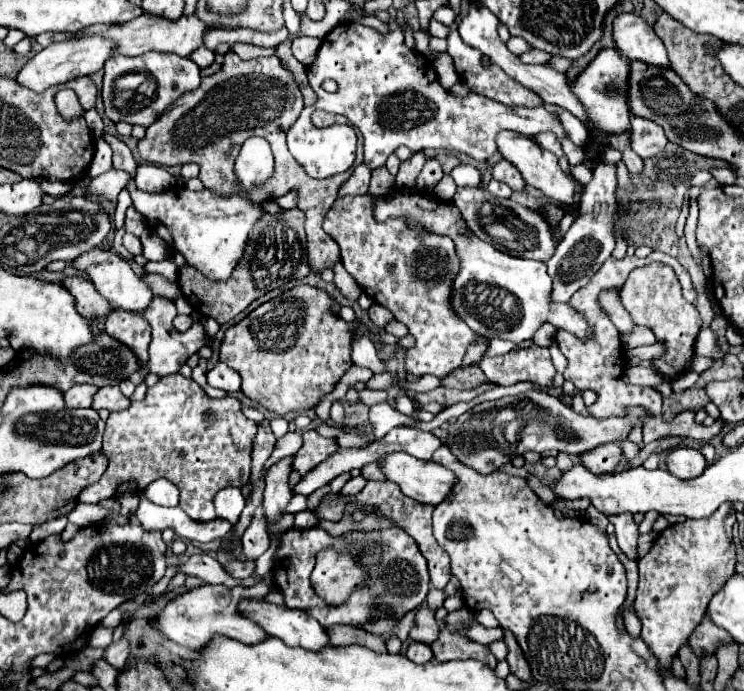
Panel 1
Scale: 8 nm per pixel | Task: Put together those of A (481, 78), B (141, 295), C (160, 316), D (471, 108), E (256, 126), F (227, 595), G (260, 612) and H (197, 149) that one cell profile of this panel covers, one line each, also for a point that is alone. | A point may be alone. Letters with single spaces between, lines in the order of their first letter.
A
B
C
D
E H
F
G

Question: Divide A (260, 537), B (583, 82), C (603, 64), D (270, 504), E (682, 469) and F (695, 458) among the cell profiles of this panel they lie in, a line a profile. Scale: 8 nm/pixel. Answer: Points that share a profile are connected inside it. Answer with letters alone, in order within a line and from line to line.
A
B C
D
E F

